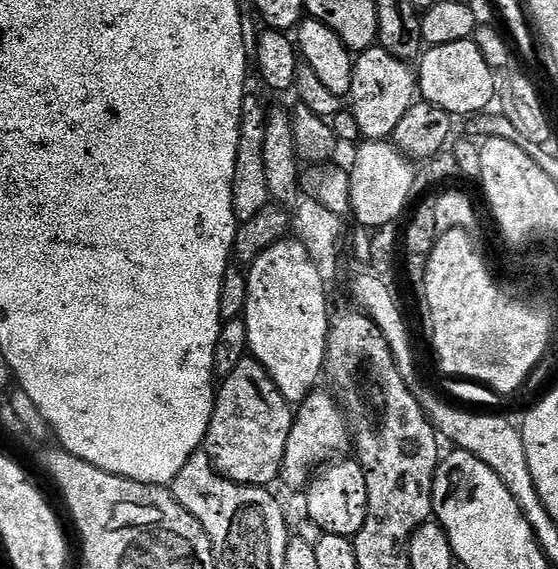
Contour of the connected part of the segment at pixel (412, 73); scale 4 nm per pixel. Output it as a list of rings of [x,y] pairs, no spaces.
[[[378,44],[362,51],[354,59],[354,63],[353,80],[351,81],[349,95],[349,111],[357,120],[362,139],[366,141],[388,141],[394,135],[397,124],[401,124],[401,116],[405,116],[405,112],[409,112],[409,108],[417,101],[416,71],[406,61],[391,56]]]

